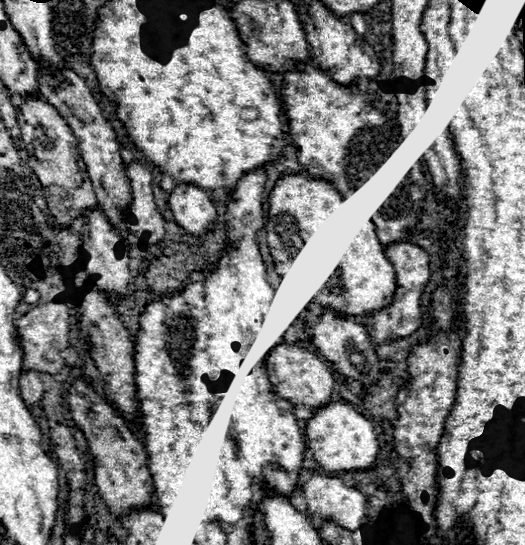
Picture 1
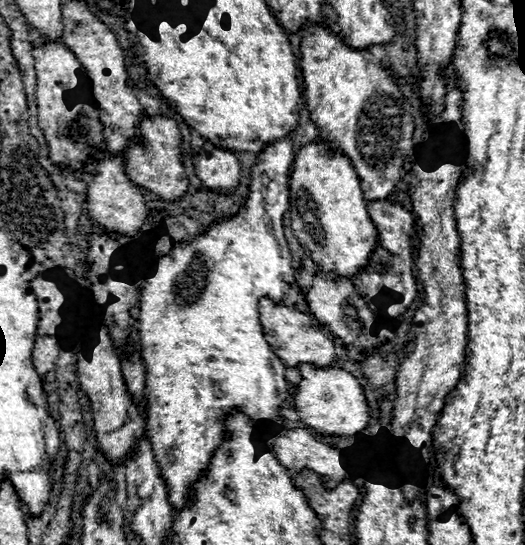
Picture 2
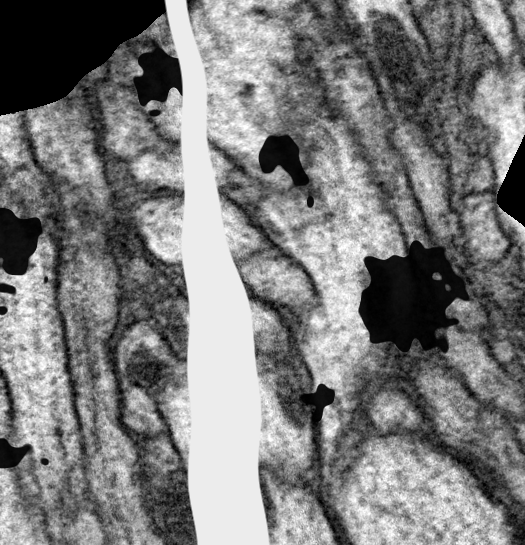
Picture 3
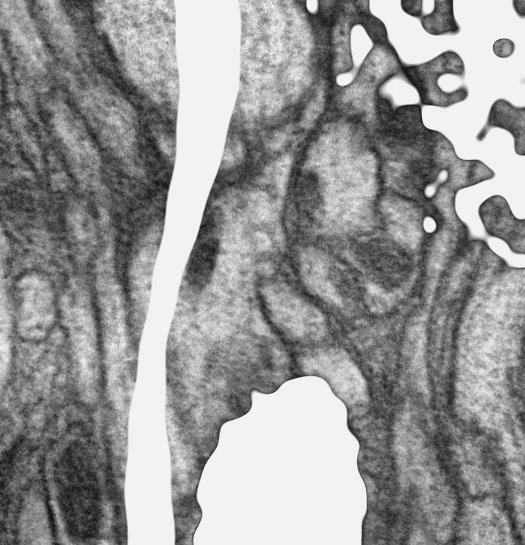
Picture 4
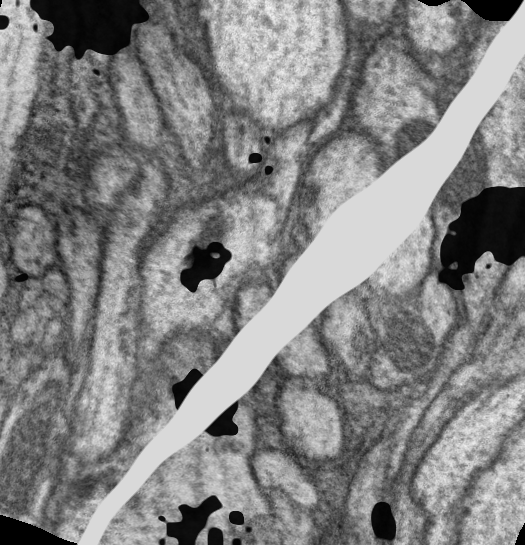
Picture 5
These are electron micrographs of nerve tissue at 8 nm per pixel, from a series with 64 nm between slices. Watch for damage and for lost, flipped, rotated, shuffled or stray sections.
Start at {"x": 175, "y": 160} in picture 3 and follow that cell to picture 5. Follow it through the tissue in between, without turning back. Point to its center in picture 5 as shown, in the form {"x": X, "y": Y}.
{"x": 276, "y": 469}

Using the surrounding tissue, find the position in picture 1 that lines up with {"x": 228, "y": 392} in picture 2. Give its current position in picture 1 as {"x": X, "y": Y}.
{"x": 245, "y": 440}

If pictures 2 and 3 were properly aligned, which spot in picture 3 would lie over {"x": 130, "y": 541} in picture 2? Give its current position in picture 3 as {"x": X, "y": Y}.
{"x": 352, "y": 22}

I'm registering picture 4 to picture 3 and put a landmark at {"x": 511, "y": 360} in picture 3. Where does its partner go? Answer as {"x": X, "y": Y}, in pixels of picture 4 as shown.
{"x": 54, "y": 170}

